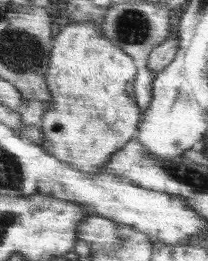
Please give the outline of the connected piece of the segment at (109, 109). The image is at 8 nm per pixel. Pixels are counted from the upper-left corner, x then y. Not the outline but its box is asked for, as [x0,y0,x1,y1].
[39,21,142,173]

